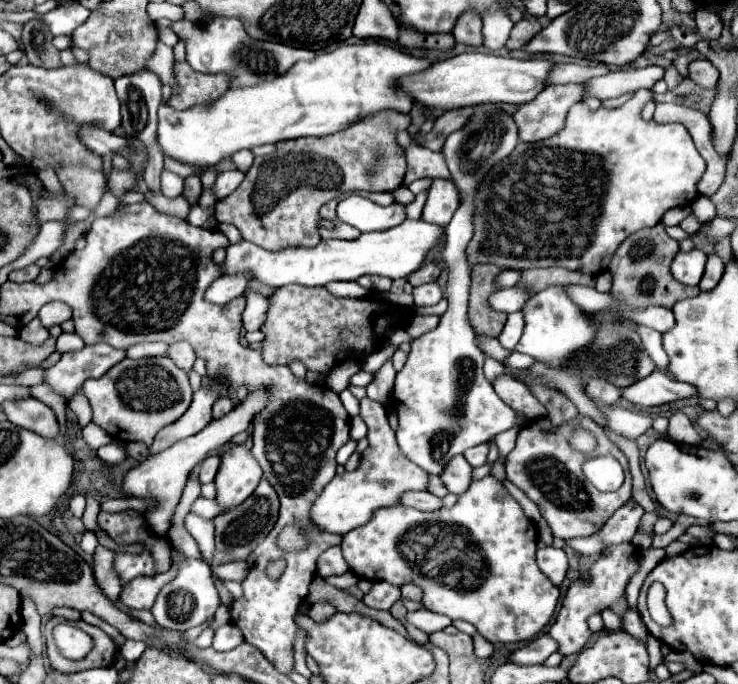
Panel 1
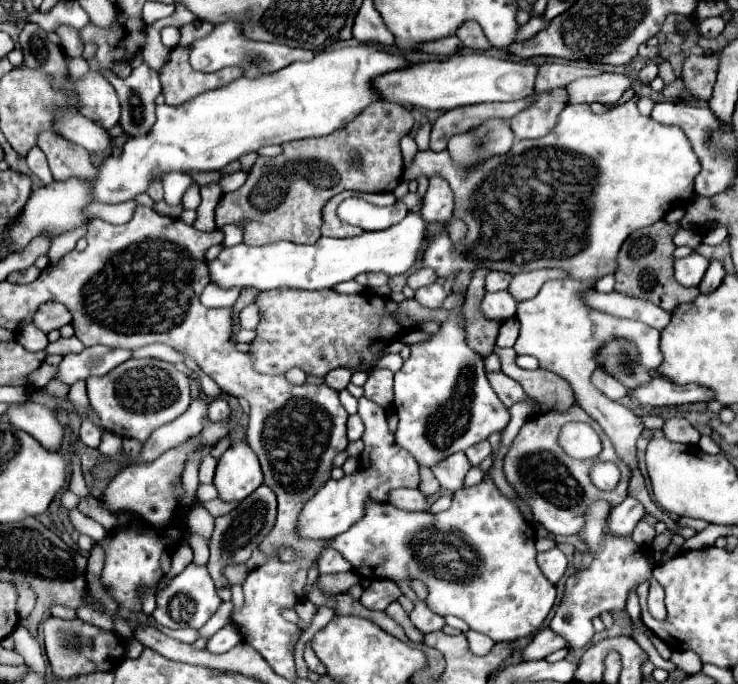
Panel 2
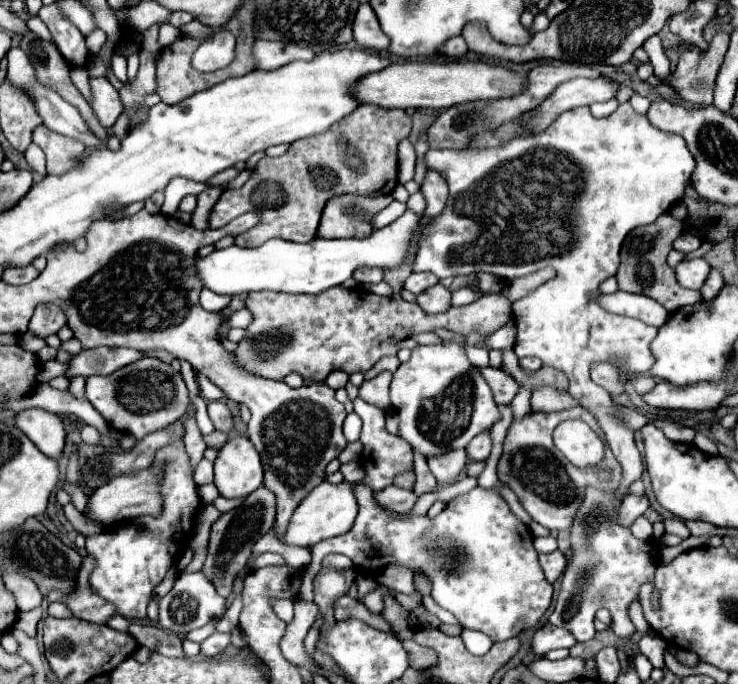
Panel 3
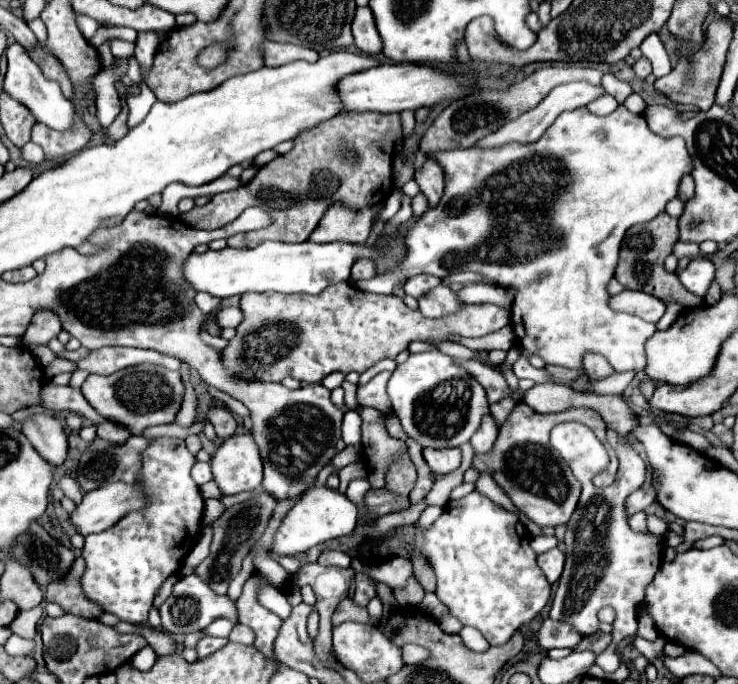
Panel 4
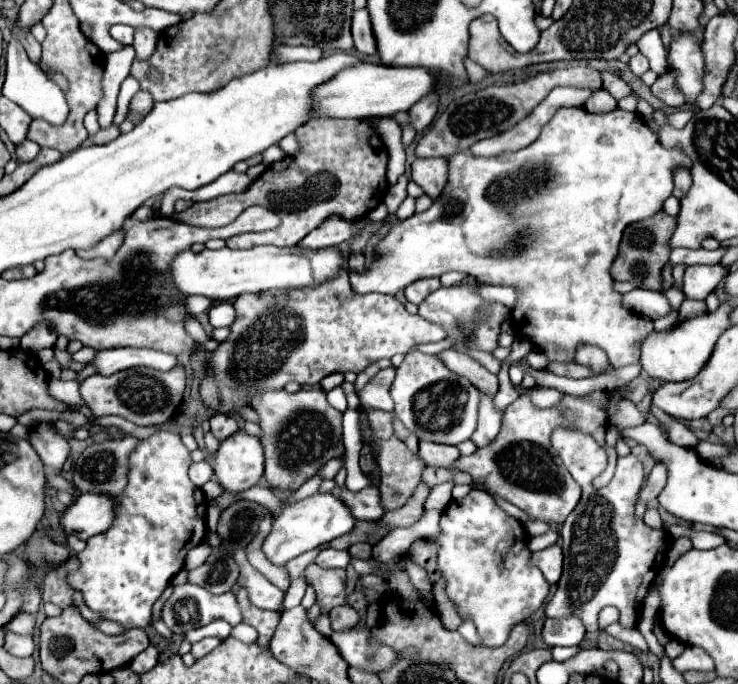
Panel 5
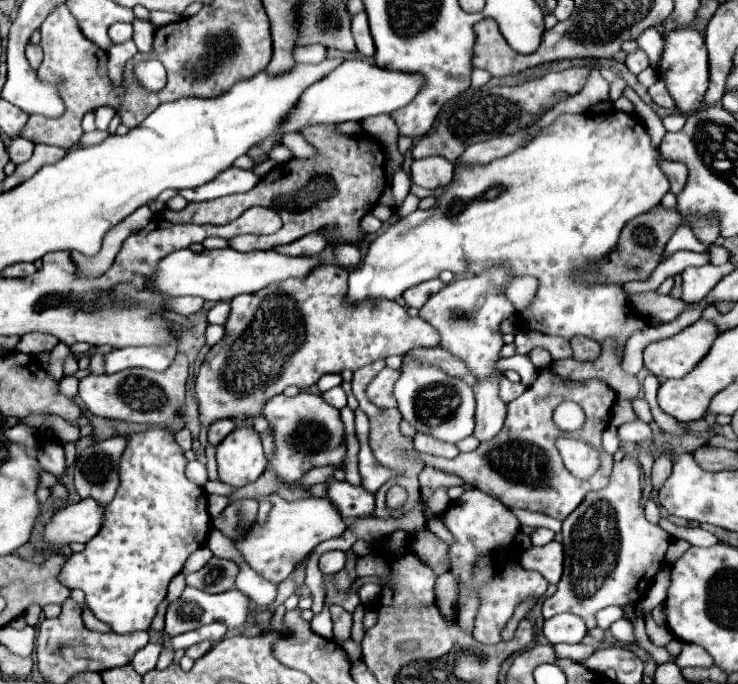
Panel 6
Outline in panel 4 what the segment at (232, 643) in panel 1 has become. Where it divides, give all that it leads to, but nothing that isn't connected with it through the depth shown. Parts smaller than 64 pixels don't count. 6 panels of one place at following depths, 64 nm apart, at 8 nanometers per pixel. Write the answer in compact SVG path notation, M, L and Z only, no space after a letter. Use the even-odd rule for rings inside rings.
M204 636L198 644L196 644L196 652L198 652L198 658L204 658L212 652L216 652L218 648L222 648L224 644L228 642L228 638L214 638L214 636Z

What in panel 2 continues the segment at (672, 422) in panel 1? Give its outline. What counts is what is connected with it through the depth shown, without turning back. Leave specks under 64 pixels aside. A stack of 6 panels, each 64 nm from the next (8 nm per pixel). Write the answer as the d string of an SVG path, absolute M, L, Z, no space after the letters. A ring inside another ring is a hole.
M668 418L664 422L664 434L672 442L682 442L682 444L698 444L700 432L690 426L690 422L685 418Z

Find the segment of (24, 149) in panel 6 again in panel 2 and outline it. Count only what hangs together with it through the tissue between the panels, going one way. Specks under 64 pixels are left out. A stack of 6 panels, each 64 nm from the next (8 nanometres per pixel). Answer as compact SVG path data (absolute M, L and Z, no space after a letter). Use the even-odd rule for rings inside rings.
M36 146L36 148L32 148L32 152L28 152L28 156L26 156L26 162L28 162L28 168L44 182L44 184L50 184L54 178L52 178L52 174L50 174L50 170L48 170L48 164L46 164L46 156L44 156L44 152Z

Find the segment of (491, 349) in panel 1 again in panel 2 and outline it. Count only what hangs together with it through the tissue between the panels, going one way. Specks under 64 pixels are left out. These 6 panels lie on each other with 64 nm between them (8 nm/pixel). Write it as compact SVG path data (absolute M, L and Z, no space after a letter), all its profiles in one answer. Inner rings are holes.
M494 348L502 360L502 372L514 378L522 384L524 392L534 398L548 404L554 404L556 410L568 410L572 404L564 404L564 390L568 388L568 382L544 368L538 370L522 370L516 364L516 352L514 348Z

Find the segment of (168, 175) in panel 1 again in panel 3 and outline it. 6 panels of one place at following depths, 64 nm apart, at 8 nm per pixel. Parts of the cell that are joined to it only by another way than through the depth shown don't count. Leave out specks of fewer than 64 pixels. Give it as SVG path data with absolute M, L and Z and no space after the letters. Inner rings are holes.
M172 178L170 184L166 186L164 194L166 194L166 200L162 204L162 214L168 214L168 216L174 216L176 210L178 210L178 204L184 196L188 194L194 194L198 196L200 192L204 192L208 188L208 184L200 184L200 182L192 182L192 180L186 180L186 178Z

